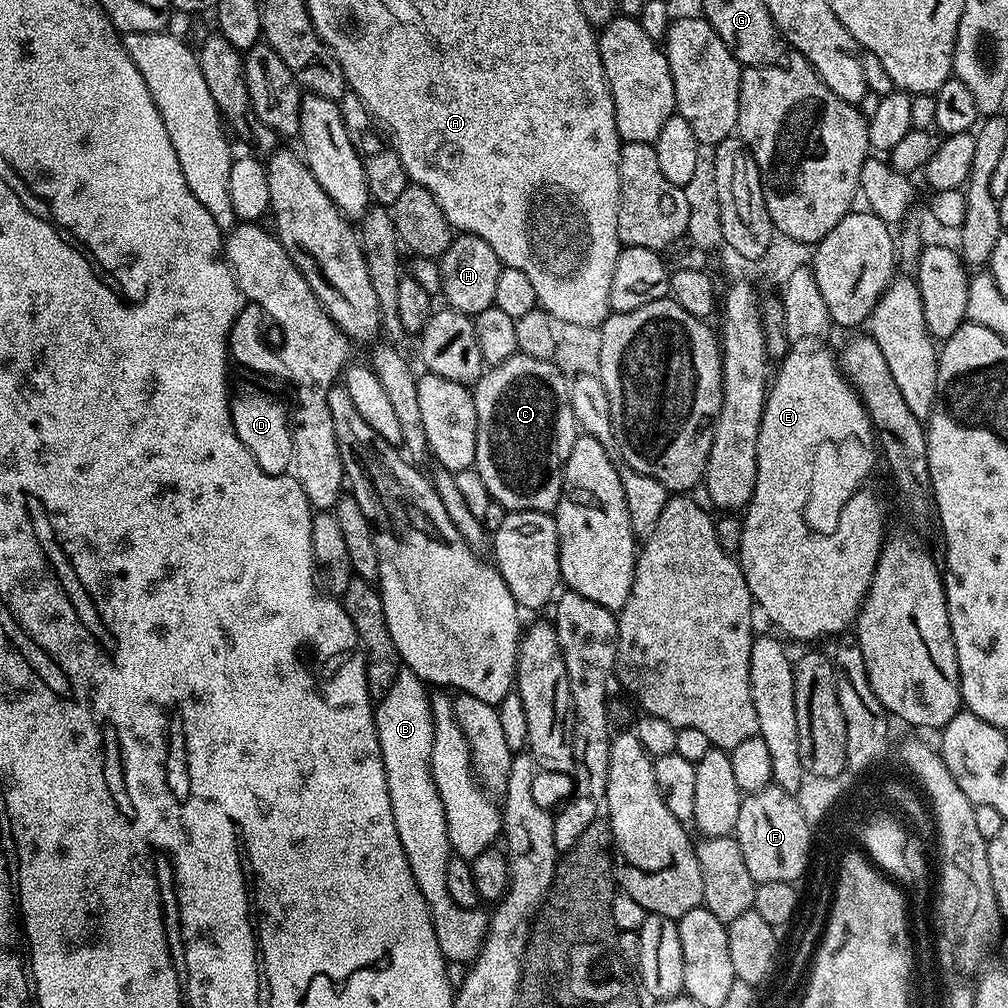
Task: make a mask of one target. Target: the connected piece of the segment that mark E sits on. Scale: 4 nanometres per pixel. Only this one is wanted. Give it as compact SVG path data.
M820 346L793 347L788 355L779 361L777 368L780 369L777 372L775 369L774 375L771 377L768 394L764 398L764 413L760 419L758 442L756 443L756 485L751 502L742 512L741 546L738 551L740 569L746 578L746 586L750 590L755 607L759 611L761 608L768 615L770 623L776 624L781 620L781 630L792 640L800 640L803 636L809 636L812 640L818 639L819 636L828 636L832 632L832 620L836 624L841 624L844 630L851 629L855 625L856 616L864 604L866 594L870 590L870 582L874 578L874 570L878 566L880 547L883 546L886 539L884 512L880 509L882 500L879 495L872 500L868 500L868 496L856 496L856 500L852 500L852 504L848 504L848 512L844 512L844 520L840 520L840 532L836 532L836 536L832 536L832 540L808 540L808 536L804 536L804 524L800 524L800 504L804 504L804 484L808 484L808 452L812 452L812 444L816 444L816 440L824 440L824 436L848 436L848 432L864 432L864 428L873 428L871 420L868 419L868 412L864 409L863 402L860 401L860 395L856 393L855 388L848 383L848 379L840 371L837 357L833 353L831 356L824 348L816 347Z

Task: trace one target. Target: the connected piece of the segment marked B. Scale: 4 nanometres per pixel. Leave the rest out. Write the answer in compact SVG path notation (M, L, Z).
M401 667L398 678L394 678L394 686L386 690L386 694L375 705L376 733L380 743L382 762L386 770L386 786L392 784L390 795L390 810L394 810L394 826L398 828L398 838L402 846L408 844L406 858L412 856L410 870L416 868L414 882L424 884L428 892L444 892L444 873L450 857L453 855L452 847L446 834L446 810L442 810L442 798L438 798L438 790L434 786L434 778L430 770L430 754L434 742L434 722L432 721L432 696L429 685L418 678L406 667Z

